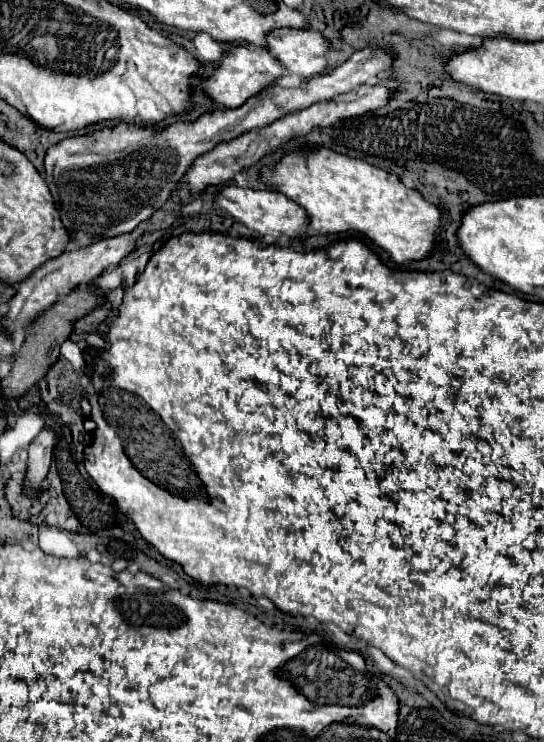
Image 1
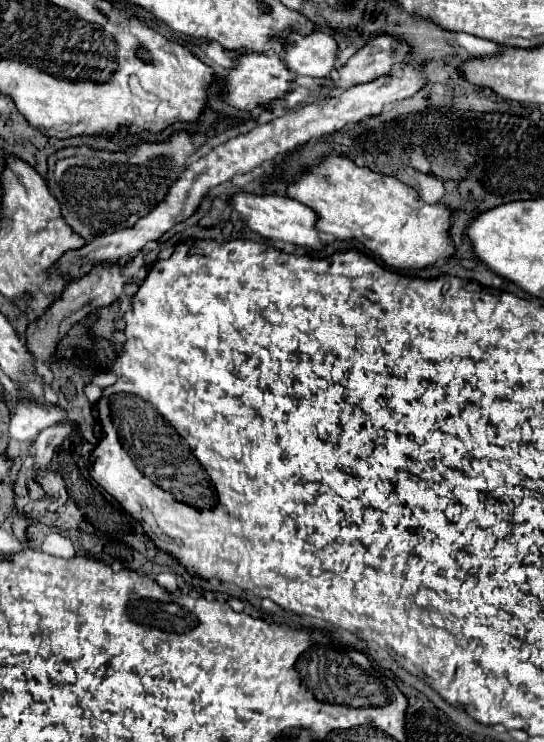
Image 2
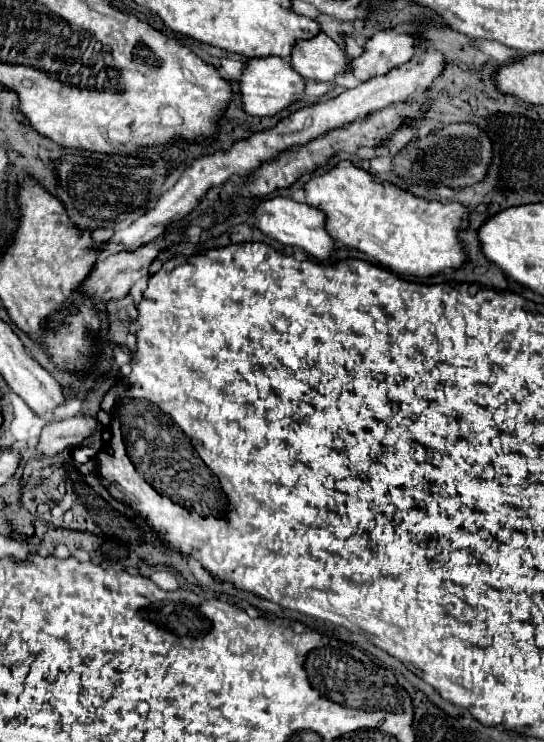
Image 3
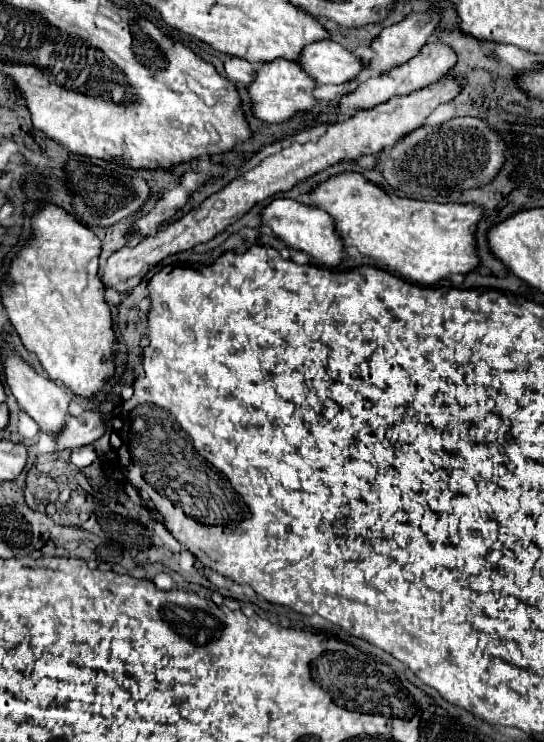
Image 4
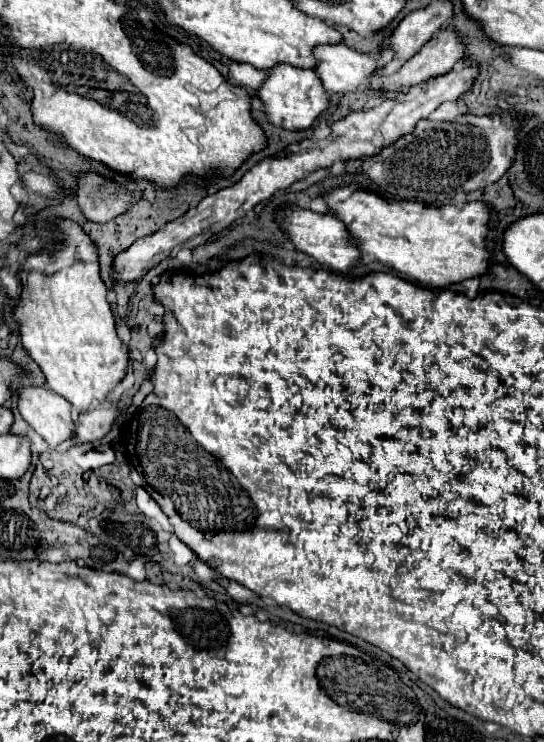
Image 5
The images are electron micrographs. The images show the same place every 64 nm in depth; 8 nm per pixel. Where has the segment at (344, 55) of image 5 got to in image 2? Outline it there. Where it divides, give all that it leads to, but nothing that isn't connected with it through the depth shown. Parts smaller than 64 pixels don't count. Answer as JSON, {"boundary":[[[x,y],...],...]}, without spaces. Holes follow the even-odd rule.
{"boundary":[[[314,30],[306,36],[290,32],[280,56],[282,62],[298,76],[328,78],[336,62],[336,48],[336,40],[326,32]]]}

